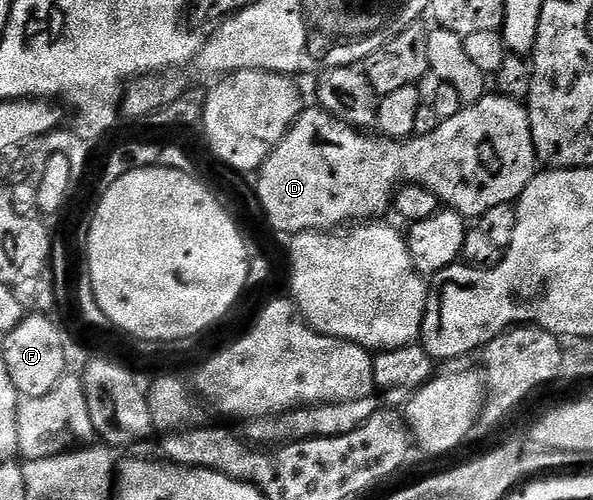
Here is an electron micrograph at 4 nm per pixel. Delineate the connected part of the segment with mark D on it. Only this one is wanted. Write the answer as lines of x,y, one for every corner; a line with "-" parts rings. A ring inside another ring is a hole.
487,94
482,97
479,104
465,105
460,114
456,114
456,118
448,118
441,121
436,130
432,130
432,134
427,136
414,136
408,140
388,140
378,134
367,134
365,131
359,130
345,124
342,120
337,120
335,116
330,115
329,112
321,110
303,111
299,116
297,123
290,129
289,135
282,141
281,144
275,148
273,154
270,156
272,163
269,166
262,168
263,182
262,192
256,196
257,203
265,209
270,210
271,216
274,218
278,227
286,229
300,229
300,228
316,228
326,227
326,225
335,224
341,229
346,226
349,220
358,220
354,222
374,222
382,216
386,211
390,212
394,203
395,196
398,195
399,188
407,184
419,184
422,188
432,190
432,194
436,194
436,198
449,211
458,212
461,216
467,218
481,218
484,214
488,214
492,210
496,210
505,204
513,205
521,196
526,187
529,186
531,180
536,175
536,169
539,167
538,155
534,149
532,142
532,130
530,129
530,116
526,113
525,103
521,100
513,100
507,96
500,96
497,94

